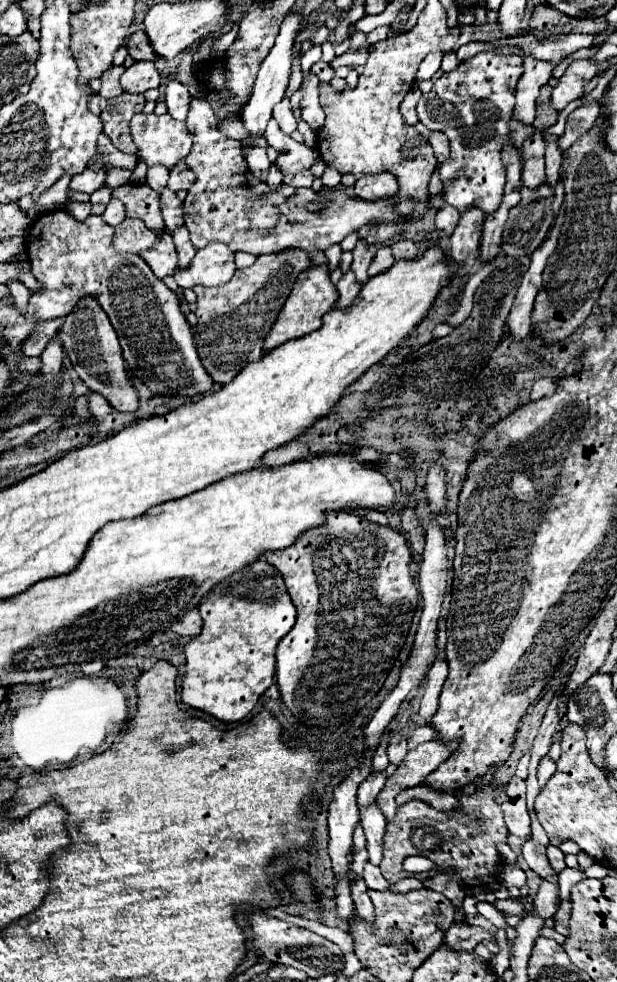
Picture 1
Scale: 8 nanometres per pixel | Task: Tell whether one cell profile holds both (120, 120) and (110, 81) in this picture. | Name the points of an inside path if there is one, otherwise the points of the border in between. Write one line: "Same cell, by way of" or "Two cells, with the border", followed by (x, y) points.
Two cells, with the border (99, 94), (100, 97), (105, 97), (106, 99), (113, 99), (114, 97), (117, 97), (118, 95), (121, 95), (125, 92)

